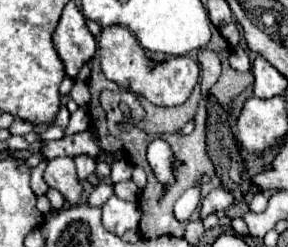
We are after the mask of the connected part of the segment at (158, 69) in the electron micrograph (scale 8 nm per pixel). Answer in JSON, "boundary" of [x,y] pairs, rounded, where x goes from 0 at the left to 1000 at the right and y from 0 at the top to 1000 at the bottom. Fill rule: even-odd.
{"boundary":[[[389,101],[389,109],[354,117],[347,158],[340,158],[340,231],[347,231],[354,296],[368,304],[368,320],[396,328],[403,344],[444,368],[465,368],[472,385],[493,385],[500,401],[514,401],[521,417],[549,433],[632,425],[660,393],[674,344],[688,336],[694,279],[674,239],[597,231],[563,255],[528,247],[521,231],[507,231],[479,158],[465,158],[465,134],[438,117],[431,101]]]}

